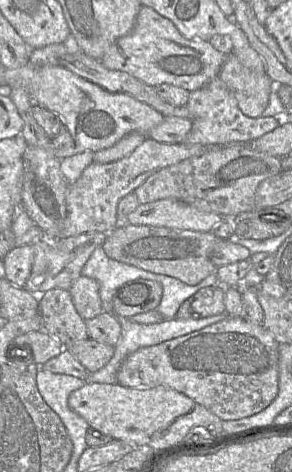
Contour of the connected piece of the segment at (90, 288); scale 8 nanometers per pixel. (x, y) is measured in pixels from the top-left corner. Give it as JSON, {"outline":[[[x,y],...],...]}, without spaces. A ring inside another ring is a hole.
{"outline":[[[81,275],[68,291],[78,314],[84,320],[92,319],[104,311],[96,280]]]}

